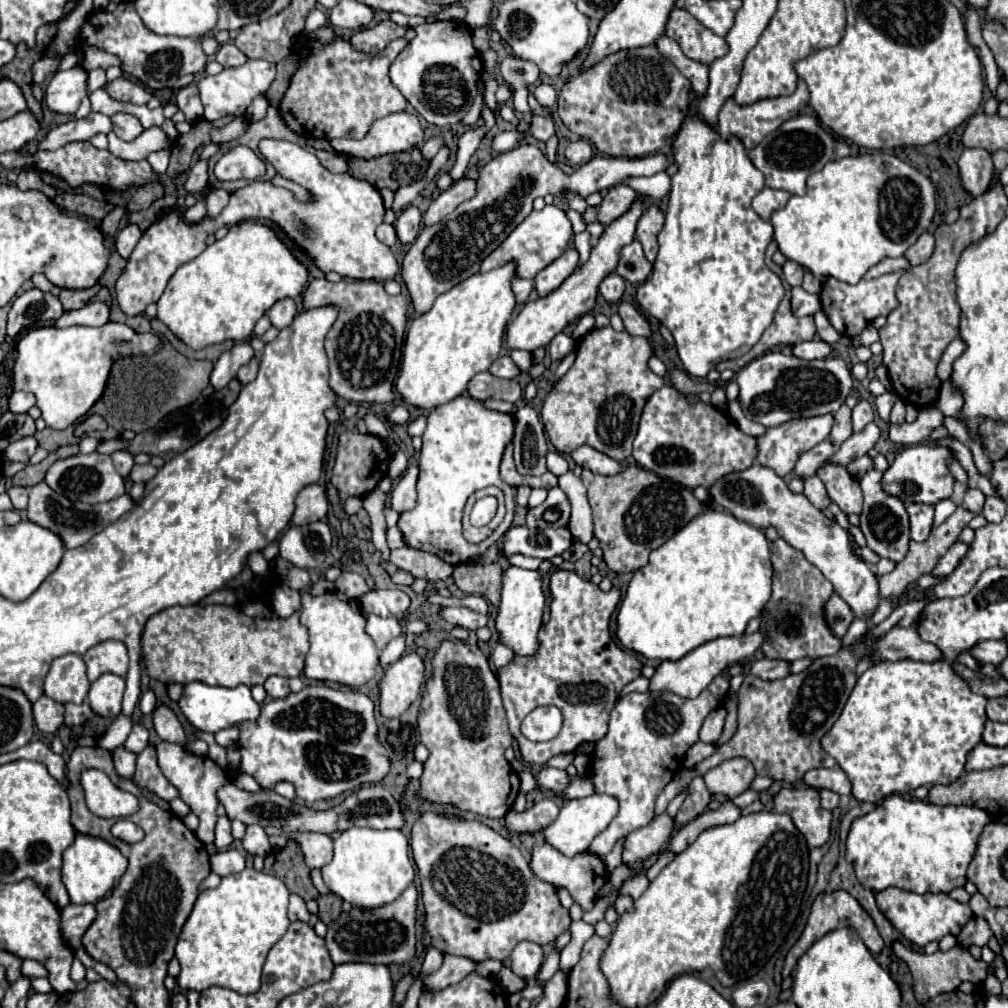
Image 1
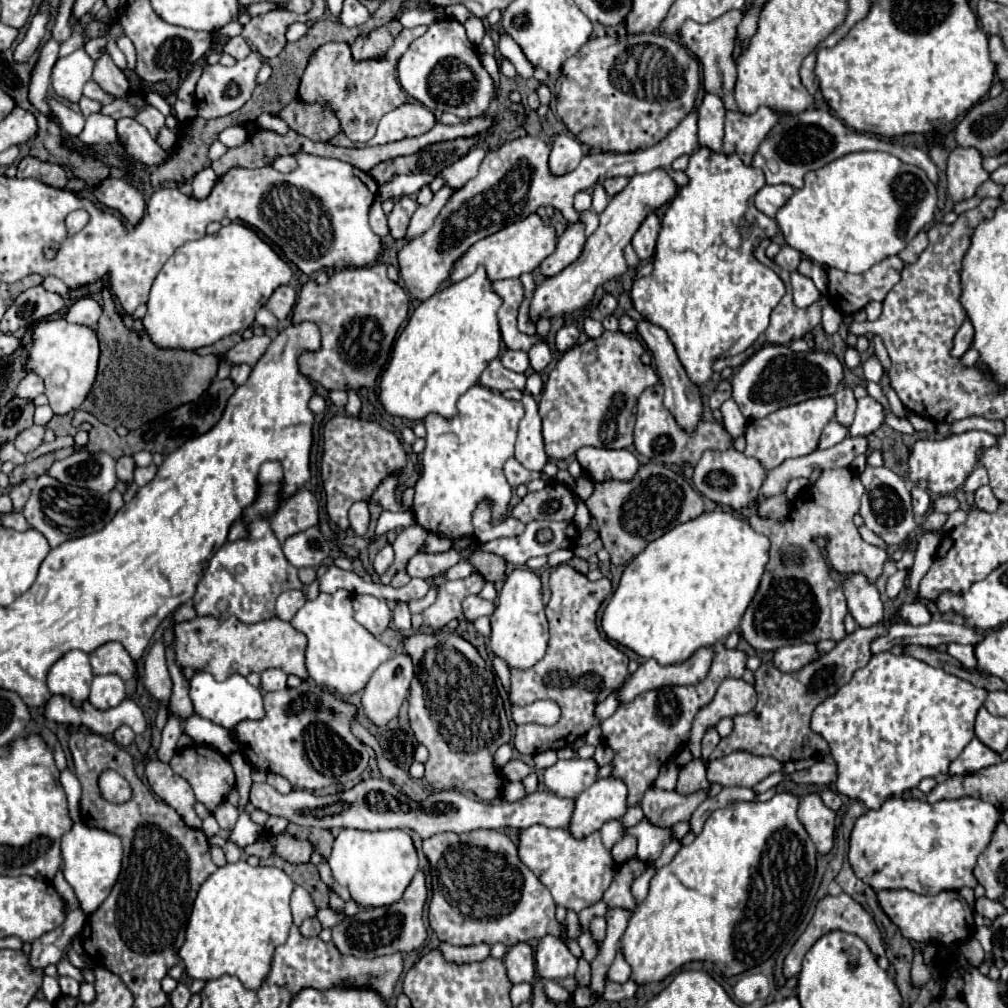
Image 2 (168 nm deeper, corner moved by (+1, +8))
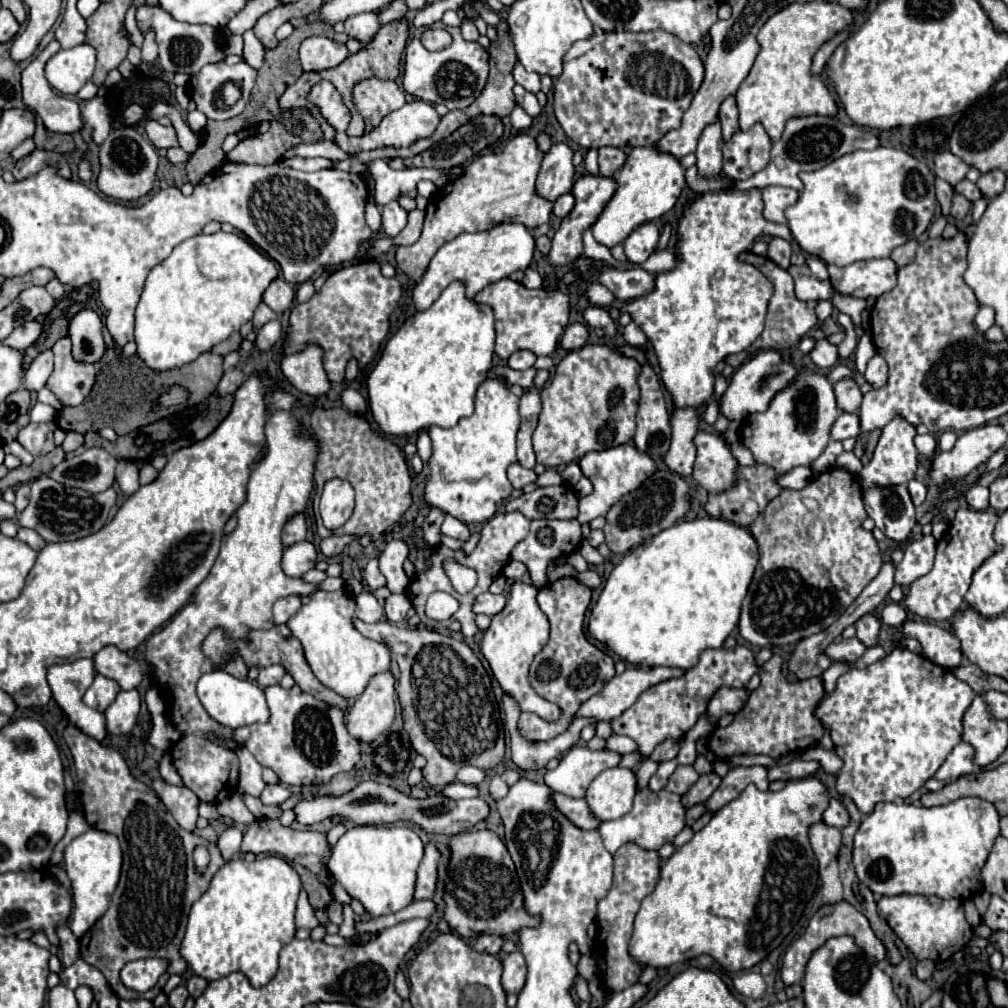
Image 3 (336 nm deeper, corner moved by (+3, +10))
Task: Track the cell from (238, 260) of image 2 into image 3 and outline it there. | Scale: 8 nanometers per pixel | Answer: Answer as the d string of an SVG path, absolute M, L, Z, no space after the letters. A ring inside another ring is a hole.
M201 233L179 243L145 281L135 311L137 355L155 371L191 363L253 317L263 291L277 275L277 265L237 233Z

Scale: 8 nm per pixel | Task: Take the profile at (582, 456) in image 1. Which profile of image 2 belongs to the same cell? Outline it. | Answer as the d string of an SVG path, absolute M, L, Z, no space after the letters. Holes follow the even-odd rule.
M583 447L577 451L583 471L595 481L631 481L639 471L639 461L629 449L597 449Z

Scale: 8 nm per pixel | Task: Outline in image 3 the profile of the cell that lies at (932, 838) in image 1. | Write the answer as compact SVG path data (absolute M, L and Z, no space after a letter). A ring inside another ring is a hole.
M961 797L953 803L947 803L947 805L939 805L939 807L923 807L923 805L911 805L911 803L877 803L875 805L875 811L865 815L857 833L855 833L855 845L853 845L853 865L855 865L855 873L857 877L861 879L861 883L865 883L875 895L899 895L899 893L917 893L917 895L937 895L941 899L951 899L951 897L957 897L957 899L969 899L973 897L977 891L983 889L983 883L981 883L981 867L991 851L991 845L995 841L995 837L999 835L999 813L997 809L985 801L985 799L979 799L979 797Z

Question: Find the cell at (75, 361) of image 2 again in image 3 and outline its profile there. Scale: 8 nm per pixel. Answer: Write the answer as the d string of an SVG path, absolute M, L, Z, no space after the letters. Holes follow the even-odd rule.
M61 337L53 345L55 369L47 387L57 395L63 405L81 405L95 383L95 367L73 361L69 337Z

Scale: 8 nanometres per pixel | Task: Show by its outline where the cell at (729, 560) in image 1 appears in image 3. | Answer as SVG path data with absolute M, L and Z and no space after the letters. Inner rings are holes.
M715 517L681 521L631 549L623 561L613 567L601 597L591 611L589 631L597 641L605 643L631 665L691 669L701 651L721 647L729 633L737 627L741 601L749 589L757 561L757 541L745 527Z

